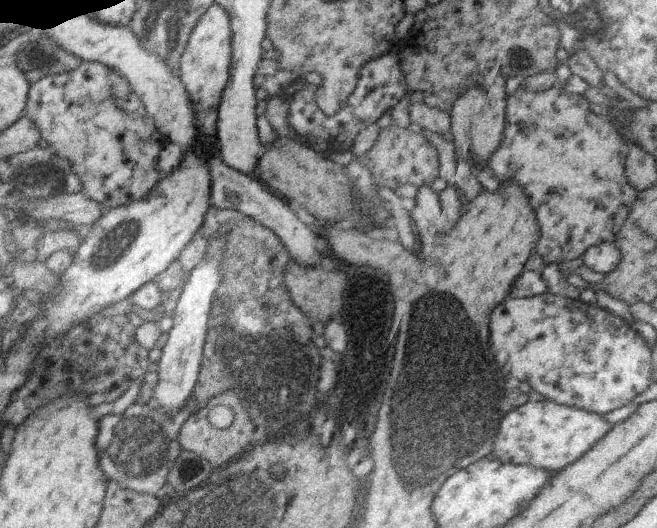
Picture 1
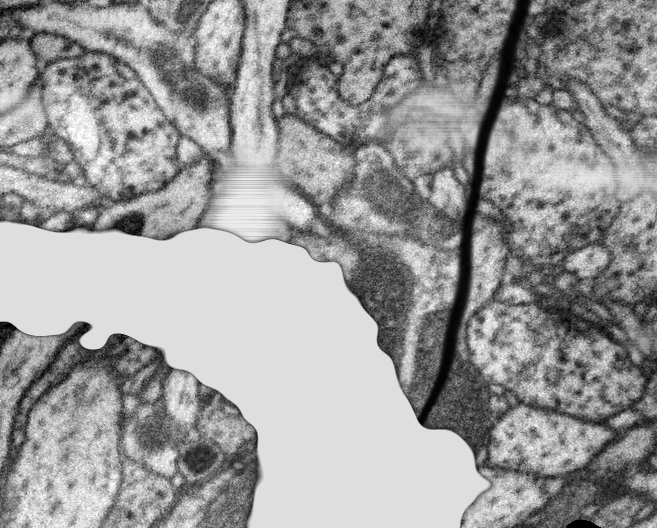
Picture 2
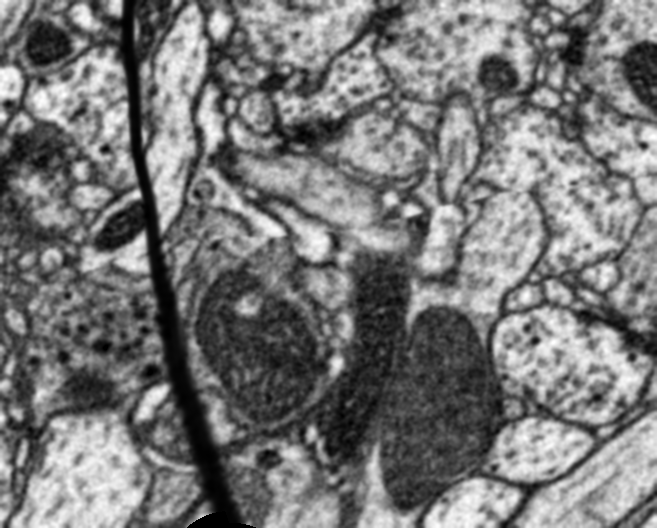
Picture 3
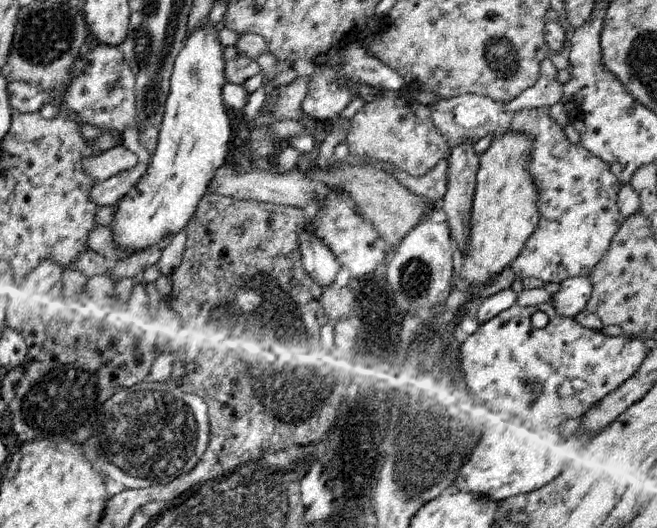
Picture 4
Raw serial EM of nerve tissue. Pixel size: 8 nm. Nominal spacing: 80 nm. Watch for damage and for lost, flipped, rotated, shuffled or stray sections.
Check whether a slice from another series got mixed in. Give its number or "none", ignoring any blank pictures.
none

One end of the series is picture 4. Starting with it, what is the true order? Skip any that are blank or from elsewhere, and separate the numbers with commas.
4, 3, 1, 2

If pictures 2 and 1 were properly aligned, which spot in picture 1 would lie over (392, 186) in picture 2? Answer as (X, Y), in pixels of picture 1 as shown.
(374, 196)

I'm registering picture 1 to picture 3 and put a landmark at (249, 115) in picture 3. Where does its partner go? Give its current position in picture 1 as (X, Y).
(274, 123)

